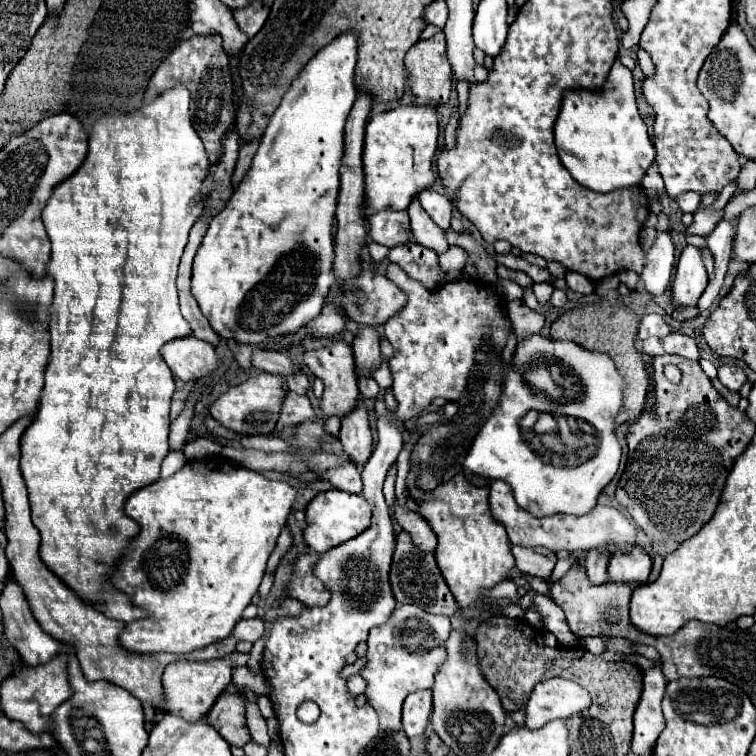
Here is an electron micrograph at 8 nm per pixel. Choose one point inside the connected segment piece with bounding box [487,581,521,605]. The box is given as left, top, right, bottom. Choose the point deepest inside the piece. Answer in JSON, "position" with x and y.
{"position":[508,589]}

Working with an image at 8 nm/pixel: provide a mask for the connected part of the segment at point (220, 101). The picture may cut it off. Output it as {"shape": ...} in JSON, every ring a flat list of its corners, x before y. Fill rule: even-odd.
{"shape":[[217,33,209,35,193,35,191,39,181,41,157,67,153,73,147,91,145,91,145,101,151,101,165,89,173,87,175,83,183,83,191,91,191,117,193,117,193,127,199,133,209,161,219,163,221,153,223,153,223,137,233,129,235,121,235,107,233,107,233,83,231,83,231,73,229,73,229,55,221,45,221,37]]}

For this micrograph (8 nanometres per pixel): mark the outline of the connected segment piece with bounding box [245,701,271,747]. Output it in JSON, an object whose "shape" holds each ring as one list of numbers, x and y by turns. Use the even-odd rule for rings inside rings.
{"shape":[[247,701,247,727,251,731,251,739,263,747,269,747,271,745,271,739,269,739,269,733,267,733,267,723,257,707,257,703,251,703]]}

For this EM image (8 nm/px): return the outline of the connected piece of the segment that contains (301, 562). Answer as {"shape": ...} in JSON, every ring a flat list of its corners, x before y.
{"shape":[[303,555,297,559,295,565,295,573,287,585,289,595,293,595,295,599,299,599,301,603,309,605,309,607,323,607,329,603,329,591,321,585,321,581,317,581,311,573,311,567,315,565,317,555]]}

